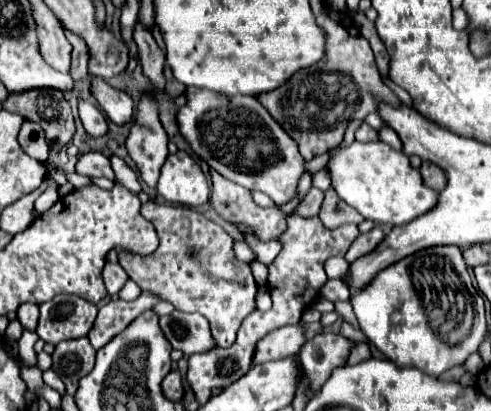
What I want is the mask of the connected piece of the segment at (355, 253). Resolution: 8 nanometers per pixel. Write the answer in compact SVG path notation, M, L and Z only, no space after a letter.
M375 226L375 228L373 228L371 232L367 232L367 234L359 234L359 236L355 238L355 242L351 244L349 252L345 254L347 262L353 262L355 258L371 252L371 250L383 240L383 236L385 236L385 232L383 232L383 228L379 228L379 226Z

